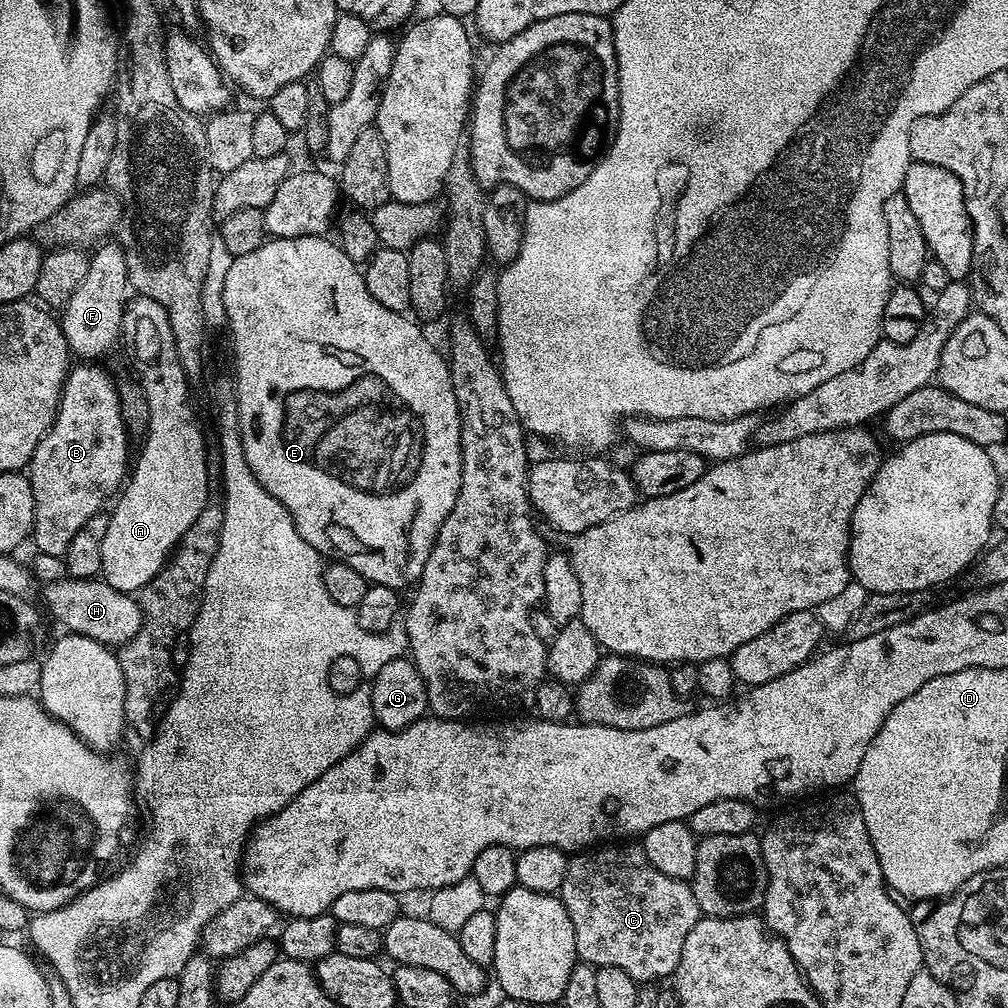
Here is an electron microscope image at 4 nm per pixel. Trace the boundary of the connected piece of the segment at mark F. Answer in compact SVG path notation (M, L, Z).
M110 242L101 243L91 253L86 278L77 286L74 294L70 294L59 317L60 329L64 332L69 353L73 357L80 356L76 358L83 358L88 362L95 361L100 358L96 356L111 350L116 335L119 332L121 335L126 305L130 300L130 295L128 296L130 285L123 247L116 242L106 243Z

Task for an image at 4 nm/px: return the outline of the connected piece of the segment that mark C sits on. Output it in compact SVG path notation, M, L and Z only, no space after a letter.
M596 846L581 851L573 855L566 866L566 878L562 878L558 898L564 903L574 926L576 955L583 963L596 968L618 966L638 982L656 982L652 980L671 977L682 958L682 942L686 942L686 934L690 934L702 919L691 883L662 874L648 861L643 847L612 847L616 846Z

